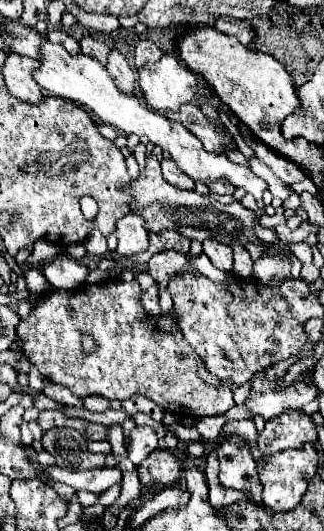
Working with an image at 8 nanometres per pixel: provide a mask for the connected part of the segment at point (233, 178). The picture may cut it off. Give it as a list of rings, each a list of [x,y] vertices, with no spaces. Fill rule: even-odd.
[[[44,39],[38,61],[40,61],[40,67],[34,69],[34,81],[38,81],[38,85],[42,89],[46,89],[48,95],[54,95],[54,97],[78,103],[78,105],[86,105],[100,123],[114,125],[118,131],[122,131],[126,135],[130,135],[130,133],[134,133],[138,137],[146,135],[150,139],[150,143],[162,147],[162,151],[168,153],[178,163],[178,167],[188,177],[192,177],[192,181],[208,183],[208,181],[226,179],[234,187],[244,189],[246,193],[252,193],[258,201],[262,199],[262,193],[268,189],[268,185],[260,177],[256,177],[248,167],[232,163],[224,153],[208,153],[202,147],[202,143],[180,123],[172,123],[158,111],[148,109],[146,103],[140,97],[136,97],[134,93],[122,93],[114,85],[114,77],[108,73],[108,69],[98,59],[86,57],[82,53],[78,57],[72,57],[70,53],[66,53],[66,49],[62,49],[62,45],[54,45],[48,39]]]

